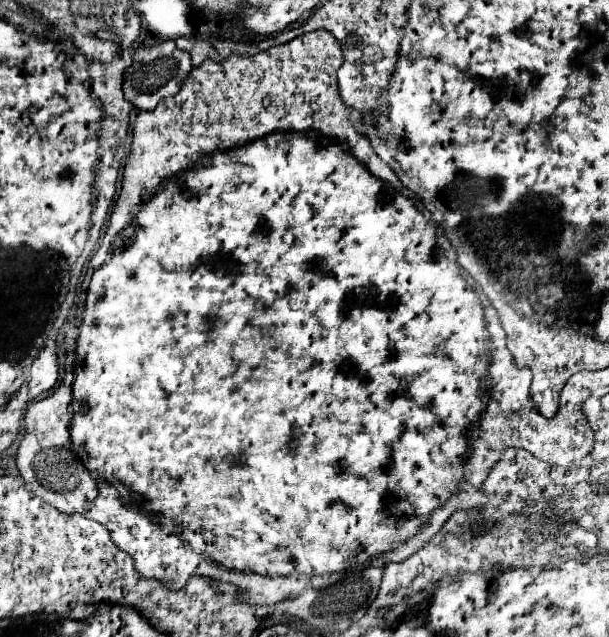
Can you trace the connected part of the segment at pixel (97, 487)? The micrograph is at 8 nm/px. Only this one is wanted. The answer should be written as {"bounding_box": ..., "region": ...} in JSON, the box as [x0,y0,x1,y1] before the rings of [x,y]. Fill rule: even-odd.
{"bounding_box":[17,29,593,590],"region":[[[317,29],[311,33],[299,35],[289,43],[257,53],[253,57],[231,55],[223,63],[215,63],[213,59],[207,59],[199,67],[191,69],[189,77],[183,81],[181,91],[177,95],[161,99],[153,111],[139,111],[135,129],[133,129],[135,135],[133,135],[131,153],[129,153],[125,173],[123,173],[123,189],[113,207],[111,221],[105,233],[105,239],[115,241],[115,243],[105,263],[93,273],[91,285],[87,291],[87,301],[85,301],[85,317],[79,327],[79,337],[77,337],[75,327],[69,327],[65,331],[63,347],[67,351],[65,353],[67,369],[61,383],[55,387],[51,397],[33,403],[25,415],[25,435],[17,449],[17,469],[27,483],[27,489],[37,493],[45,503],[53,505],[61,513],[67,513],[67,515],[69,511],[81,513],[83,517],[95,519],[97,523],[105,525],[113,543],[133,557],[133,565],[141,575],[159,579],[163,585],[167,585],[172,590],[182,589],[189,580],[189,577],[181,577],[183,539],[191,541],[195,547],[201,547],[203,555],[211,557],[213,561],[221,563],[227,569],[251,571],[259,575],[301,573],[301,565],[303,565],[305,575],[325,573],[329,569],[327,565],[333,565],[333,571],[339,571],[343,567],[349,567],[343,563],[351,561],[351,567],[361,565],[363,561],[401,545],[407,537],[417,533],[419,525],[427,521],[433,509],[441,507],[457,491],[459,479],[463,477],[463,461],[467,457],[467,443],[469,443],[467,433],[471,431],[479,415],[481,415],[479,427],[481,431],[485,431],[483,435],[487,435],[481,439],[481,447],[491,449],[491,451],[501,451],[505,447],[521,447],[521,449],[531,451],[533,455],[539,455],[545,449],[547,453],[557,449],[571,457],[573,455],[585,457],[593,445],[593,433],[587,425],[587,419],[583,417],[569,419],[565,407],[559,407],[559,413],[551,419],[545,419],[533,409],[533,403],[531,403],[533,371],[515,367],[513,357],[505,345],[507,339],[505,339],[505,331],[501,327],[497,311],[491,305],[485,307],[485,319],[483,319],[483,307],[479,303],[477,293],[471,289],[471,285],[463,281],[461,267],[455,263],[455,259],[447,259],[440,249],[452,247],[449,245],[450,242],[438,241],[435,237],[435,225],[429,223],[423,217],[423,213],[415,209],[413,201],[397,193],[391,185],[383,183],[383,181],[395,183],[395,173],[389,169],[385,161],[381,161],[375,155],[369,139],[365,135],[359,135],[349,121],[351,111],[341,103],[339,89],[337,89],[337,75],[335,75],[341,63],[343,63],[343,53],[337,39],[329,31]],[[75,337],[77,337],[77,349],[75,349],[75,365],[73,365],[75,369],[75,383],[73,383],[73,371],[69,367],[69,343],[75,343]],[[483,379],[485,379],[483,393],[489,395],[489,401],[479,391],[479,385]],[[71,399],[73,399],[73,411],[75,411],[73,421],[69,413]],[[73,447],[75,451],[79,451],[81,459],[87,463],[89,469],[73,453]]]}

